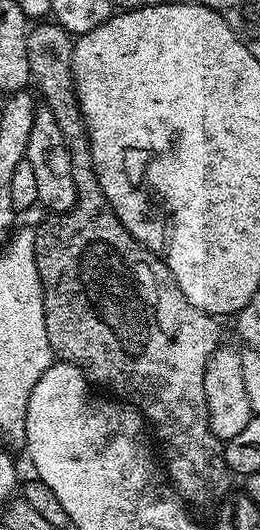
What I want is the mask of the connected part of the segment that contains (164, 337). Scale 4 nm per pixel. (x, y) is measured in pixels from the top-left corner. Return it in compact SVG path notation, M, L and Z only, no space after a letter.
M47 19L42 23L32 24L28 28L27 46L29 47L29 71L31 72L31 80L34 88L39 88L40 94L38 93L38 96L41 98L41 101L41 96L43 96L42 104L52 113L54 121L57 122L57 127L61 127L61 131L65 135L65 147L69 147L69 159L73 163L73 171L71 172L73 175L73 187L75 188L75 202L73 203L73 207L67 213L57 213L48 216L48 221L41 222L39 229L36 228L34 230L37 275L43 288L45 331L49 335L52 354L58 360L68 361L77 366L78 369L82 369L100 390L110 391L116 398L136 406L139 412L142 413L144 422L153 430L154 440L156 437L159 440L160 447L163 448L161 461L165 466L165 472L171 484L175 486L176 493L183 498L188 506L194 507L196 510L198 510L197 508L208 508L207 510L210 510L212 507L218 505L233 489L233 485L231 485L233 474L225 463L225 455L223 454L224 442L219 441L217 435L213 435L213 431L209 427L209 411L205 403L205 367L209 363L211 356L215 354L215 350L220 348L221 345L221 341L219 341L219 325L215 322L218 320L212 314L201 311L201 307L193 307L193 303L189 303L189 299L185 299L181 287L177 287L177 283L173 279L173 275L169 271L167 264L145 248L123 226L121 219L117 219L117 215L113 211L109 199L105 199L105 191L101 191L101 183L97 179L97 171L93 167L93 155L91 154L91 144L89 143L89 135L87 134L87 124L83 118L83 112L79 106L77 91L75 90L75 76L73 75L73 51L75 47L72 34L65 32L60 25L55 24L54 20Z

